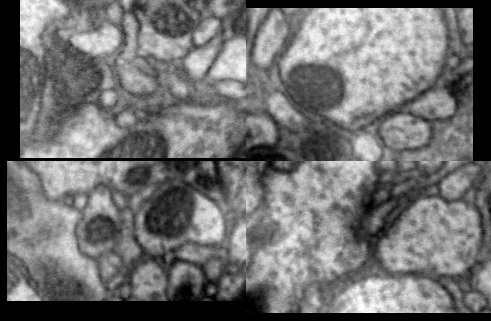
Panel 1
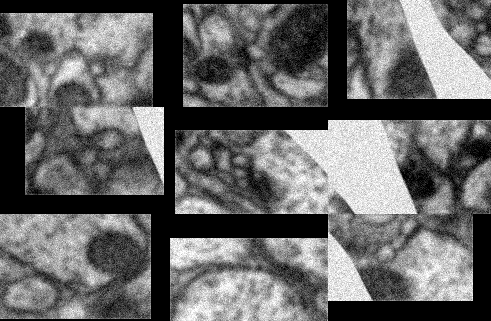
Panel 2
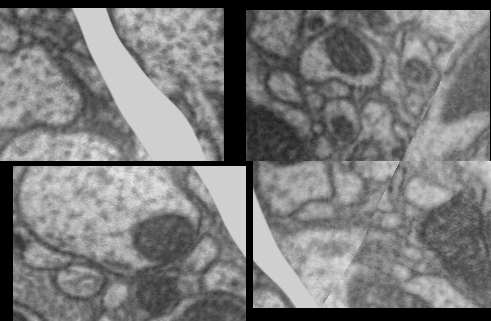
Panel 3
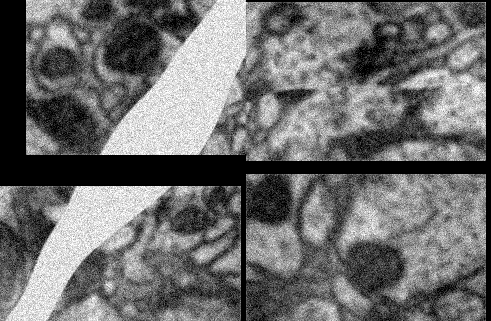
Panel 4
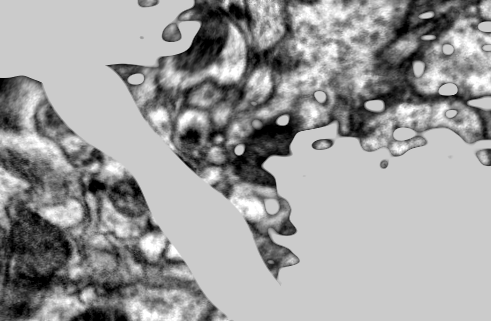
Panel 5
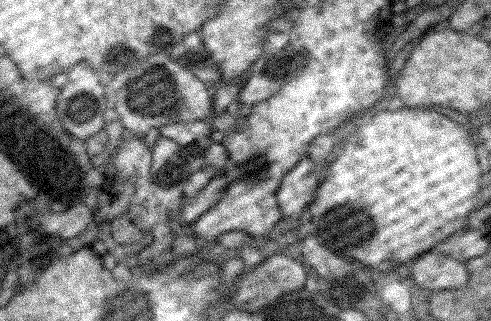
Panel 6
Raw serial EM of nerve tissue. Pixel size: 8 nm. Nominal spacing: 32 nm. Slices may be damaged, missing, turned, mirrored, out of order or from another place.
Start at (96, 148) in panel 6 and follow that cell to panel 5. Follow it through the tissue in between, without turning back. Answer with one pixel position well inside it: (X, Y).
(73, 143)

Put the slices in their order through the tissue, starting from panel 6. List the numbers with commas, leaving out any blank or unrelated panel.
6, 2, 4, 1, 5, 3

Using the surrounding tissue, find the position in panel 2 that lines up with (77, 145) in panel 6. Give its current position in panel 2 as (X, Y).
(266, 22)

